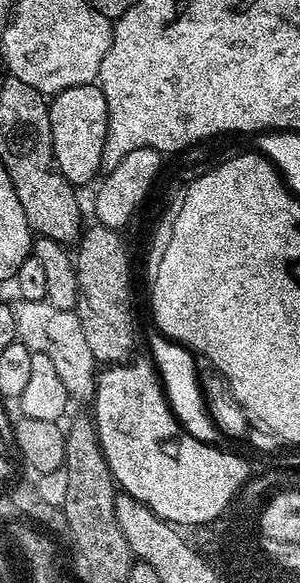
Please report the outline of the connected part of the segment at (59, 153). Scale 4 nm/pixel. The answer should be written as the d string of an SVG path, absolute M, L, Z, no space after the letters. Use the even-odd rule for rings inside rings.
M99 83L70 86L55 93L51 97L48 109L56 169L74 186L88 184L92 179L95 181L102 172L100 159L108 129L106 94L102 94Z

